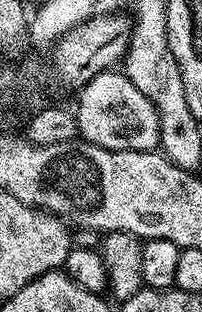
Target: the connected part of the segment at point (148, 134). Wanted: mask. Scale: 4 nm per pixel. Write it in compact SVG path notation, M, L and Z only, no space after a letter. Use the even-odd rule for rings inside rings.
M108 69L97 73L83 84L78 95L79 104L74 104L73 110L79 135L86 142L110 151L159 147L157 109L153 101L149 101L149 97L145 97L145 93L141 93L141 89L137 89L137 85L133 85L133 81L129 81L129 77L122 70Z

